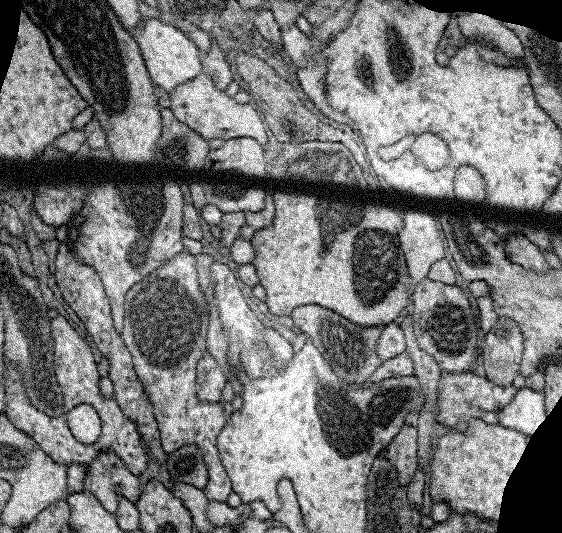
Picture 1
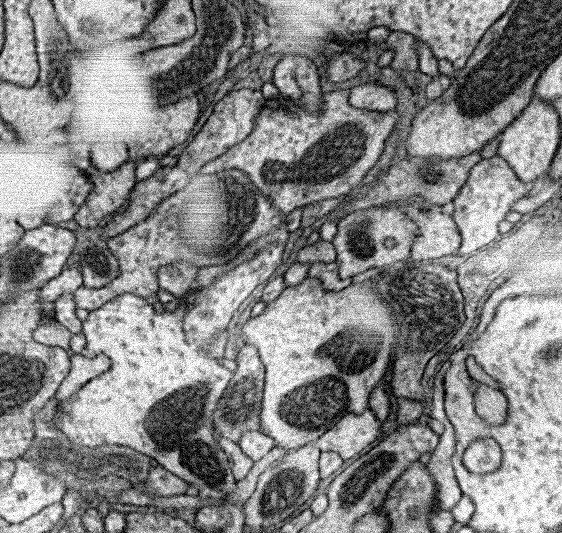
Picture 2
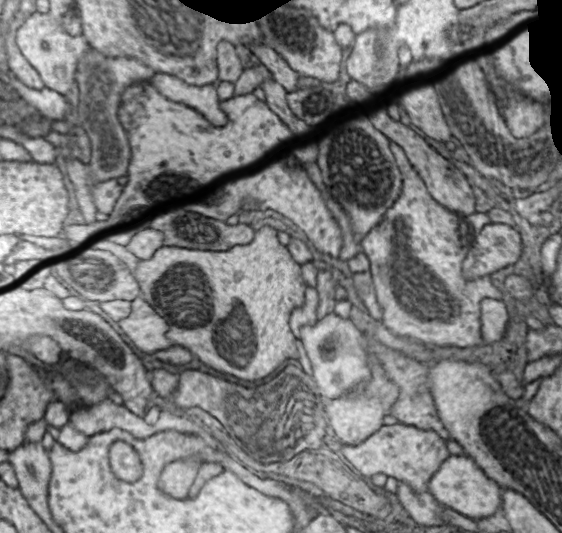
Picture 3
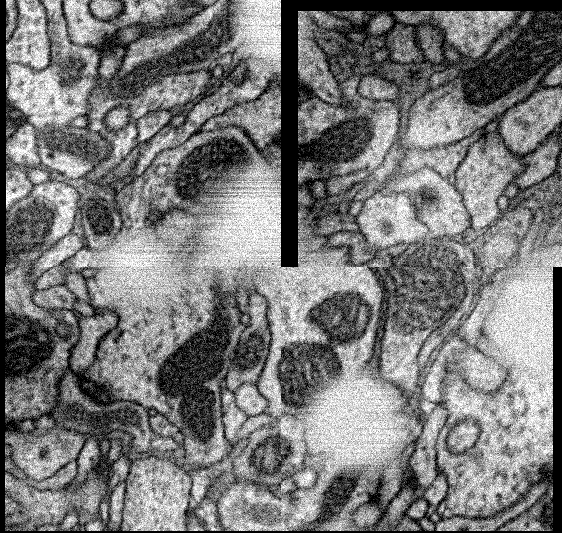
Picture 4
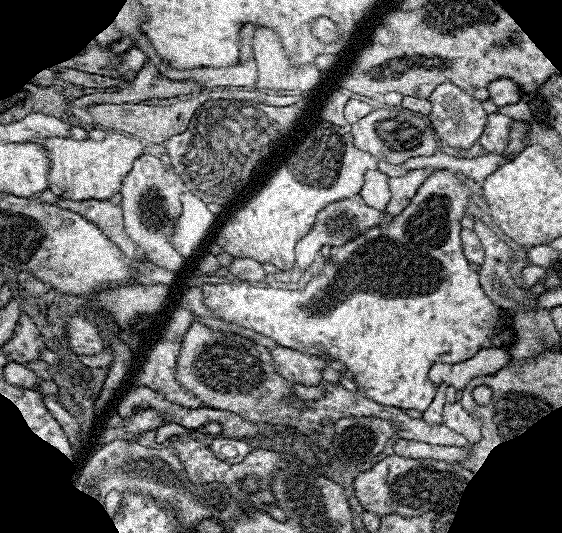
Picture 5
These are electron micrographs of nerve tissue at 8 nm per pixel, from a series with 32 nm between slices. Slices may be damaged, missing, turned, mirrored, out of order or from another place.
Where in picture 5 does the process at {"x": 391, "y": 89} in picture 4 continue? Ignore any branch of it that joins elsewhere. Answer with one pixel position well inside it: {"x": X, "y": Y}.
{"x": 84, "y": 336}

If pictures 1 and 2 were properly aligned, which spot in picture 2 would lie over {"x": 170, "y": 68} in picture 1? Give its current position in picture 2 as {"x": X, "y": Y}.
{"x": 519, "y": 150}

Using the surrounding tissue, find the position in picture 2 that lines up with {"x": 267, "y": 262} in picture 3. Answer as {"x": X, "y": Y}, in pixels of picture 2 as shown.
{"x": 278, "y": 325}

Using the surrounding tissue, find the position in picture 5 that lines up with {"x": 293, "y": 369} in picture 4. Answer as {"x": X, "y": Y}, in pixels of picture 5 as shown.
{"x": 314, "y": 159}

